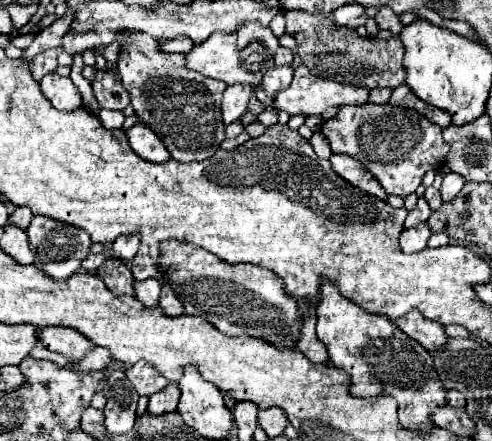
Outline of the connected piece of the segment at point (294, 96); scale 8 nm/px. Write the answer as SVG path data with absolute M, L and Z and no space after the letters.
M298 66L292 84L284 92L278 92L276 96L272 96L272 100L274 100L274 108L276 110L284 110L288 114L312 116L312 114L322 114L328 108L340 108L340 106L346 106L346 104L354 104L354 106L368 104L368 92L370 92L368 88L336 84L332 80L324 80L320 76L312 76L306 66Z

